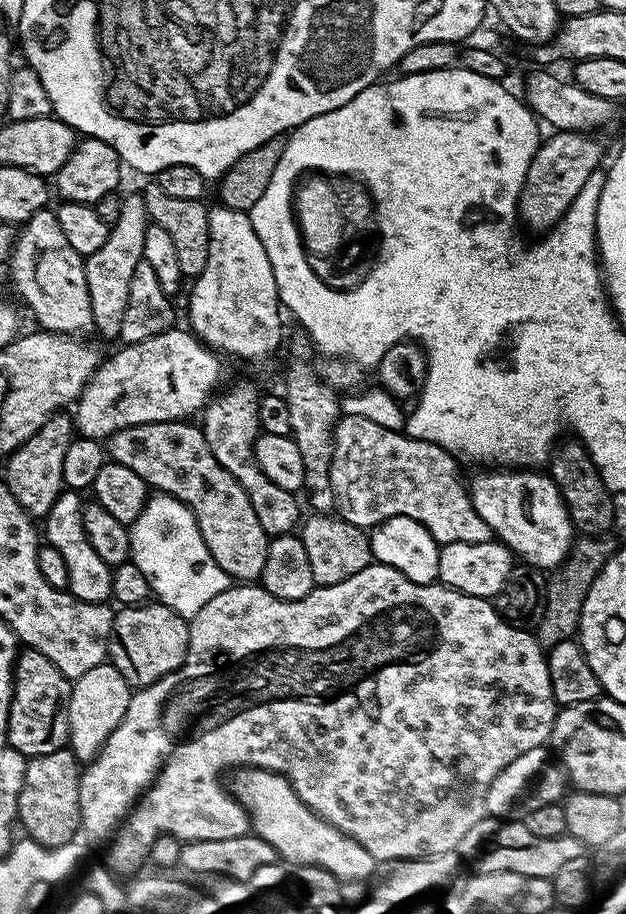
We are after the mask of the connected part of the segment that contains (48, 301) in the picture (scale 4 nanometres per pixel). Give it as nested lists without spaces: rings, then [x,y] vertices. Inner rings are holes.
[[[46,206],[27,220],[19,229],[15,237],[12,254],[6,267],[12,271],[12,284],[16,292],[28,303],[30,311],[36,315],[36,320],[45,332],[57,332],[63,336],[83,337],[84,332],[93,331],[92,323],[94,314],[90,314],[90,290],[86,290],[86,270],[84,269],[85,257],[70,246],[66,234],[62,234],[62,226],[58,226],[58,218],[51,207]]]

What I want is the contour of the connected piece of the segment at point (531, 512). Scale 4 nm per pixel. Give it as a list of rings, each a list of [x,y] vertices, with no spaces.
[[[488,470],[492,472],[480,472],[470,480],[470,495],[474,510],[485,520],[493,530],[499,529],[499,524],[505,524],[508,529],[502,536],[503,543],[512,549],[517,557],[520,556],[525,565],[533,569],[549,568],[555,570],[564,563],[574,547],[574,535],[568,517],[568,507],[564,505],[560,497],[560,488],[551,475],[540,472],[516,472],[520,470],[504,470],[508,472],[496,472],[500,470]]]

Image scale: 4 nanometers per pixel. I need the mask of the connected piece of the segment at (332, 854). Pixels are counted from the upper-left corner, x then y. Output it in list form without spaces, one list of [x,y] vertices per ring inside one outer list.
[[[245,767],[237,769],[234,776],[236,778],[232,792],[248,812],[251,831],[270,842],[283,863],[300,868],[322,866],[322,870],[330,870],[330,874],[337,876],[341,882],[367,881],[377,871],[378,861],[370,854],[370,850],[314,814],[314,810],[310,810],[310,806],[306,806],[306,802],[298,798],[285,776],[261,768]]]

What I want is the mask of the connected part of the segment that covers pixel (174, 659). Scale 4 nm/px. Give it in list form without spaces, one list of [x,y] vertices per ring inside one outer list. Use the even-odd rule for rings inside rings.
[[[145,602],[121,607],[115,613],[112,621],[112,631],[115,643],[120,643],[120,648],[124,651],[124,656],[128,659],[130,667],[136,671],[136,676],[140,679],[141,685],[153,684],[160,676],[167,672],[172,672],[180,667],[184,662],[185,654],[188,652],[188,625],[189,621],[183,616],[179,616],[174,610],[170,610],[166,605],[159,602]]]

